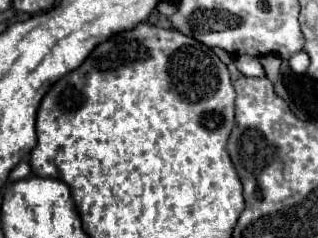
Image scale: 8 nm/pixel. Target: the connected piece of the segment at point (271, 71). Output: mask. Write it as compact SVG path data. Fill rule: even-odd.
M267 54L267 56L261 56L259 62L263 64L265 68L265 74L271 82L277 82L279 78L279 66L281 66L281 58L279 56L273 56L273 54Z

